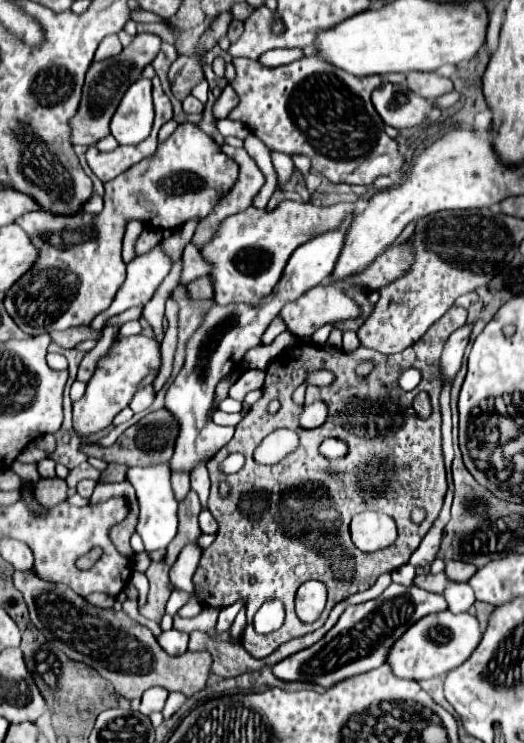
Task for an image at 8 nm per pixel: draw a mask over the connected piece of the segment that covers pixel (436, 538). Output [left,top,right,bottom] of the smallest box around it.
[409,482,453,568]

